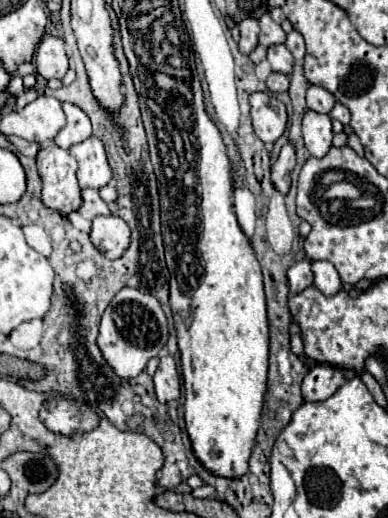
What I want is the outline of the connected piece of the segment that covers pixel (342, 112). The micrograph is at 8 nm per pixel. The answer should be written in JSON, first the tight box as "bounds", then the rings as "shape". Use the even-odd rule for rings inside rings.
{"bounds":[330,103,350,125],"shape":[[[336,103],[336,105],[334,105],[334,109],[330,111],[330,117],[332,117],[332,119],[338,119],[342,125],[348,125],[348,123],[350,123],[350,111],[348,111],[348,107],[344,107],[342,103]]]}

